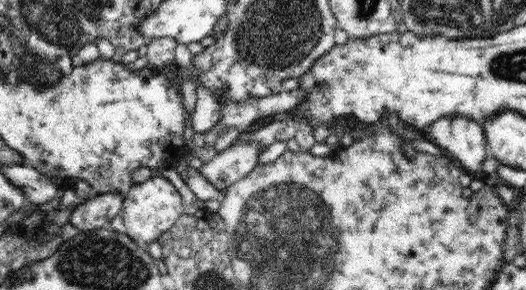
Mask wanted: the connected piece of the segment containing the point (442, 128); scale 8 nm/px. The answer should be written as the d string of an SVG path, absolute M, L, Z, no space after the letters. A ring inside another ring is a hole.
M444 118L430 128L434 142L461 164L468 174L482 176L482 165L489 158L484 130L464 118Z

